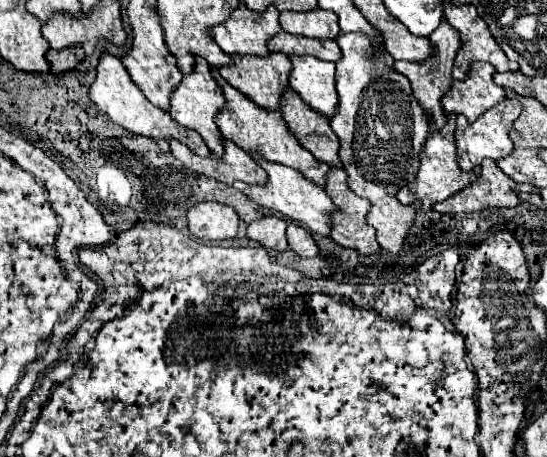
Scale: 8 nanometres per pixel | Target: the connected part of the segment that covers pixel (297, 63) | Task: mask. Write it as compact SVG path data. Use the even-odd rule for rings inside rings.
M289 55L289 85L319 113L331 117L335 113L335 63L313 55Z

